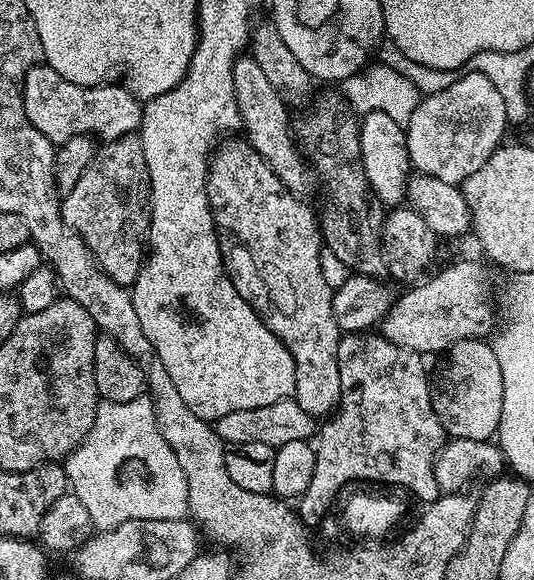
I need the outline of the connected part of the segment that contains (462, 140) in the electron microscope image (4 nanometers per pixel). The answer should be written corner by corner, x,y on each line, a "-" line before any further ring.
463,72
455,81
451,80
439,93
423,96
419,100
416,111
412,111
412,119
404,127
407,139
407,155
410,164
418,173
428,175
432,179
444,179
444,183
461,186
462,182
472,175
472,171
480,171
484,163
503,144
508,122
506,120
506,104
500,99
500,91
483,73

